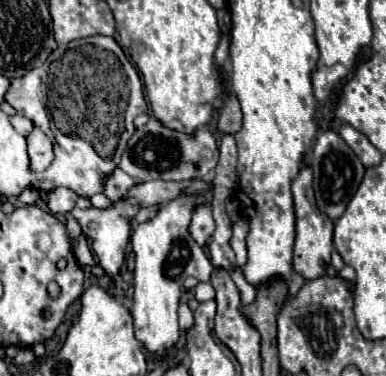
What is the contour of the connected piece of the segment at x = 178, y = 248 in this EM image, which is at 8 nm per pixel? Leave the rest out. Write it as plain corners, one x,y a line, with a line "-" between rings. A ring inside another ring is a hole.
183,191
169,203
161,205
157,215
145,223
139,223
133,229
131,243
135,251
135,293
133,293
133,325
135,337
157,357
163,357
169,347
173,347
179,339
179,323
177,323
177,305
181,299
183,281
193,275
199,281
209,281
213,271
211,261
207,261
203,249
195,243
189,233
189,223
193,211
205,205
203,193

